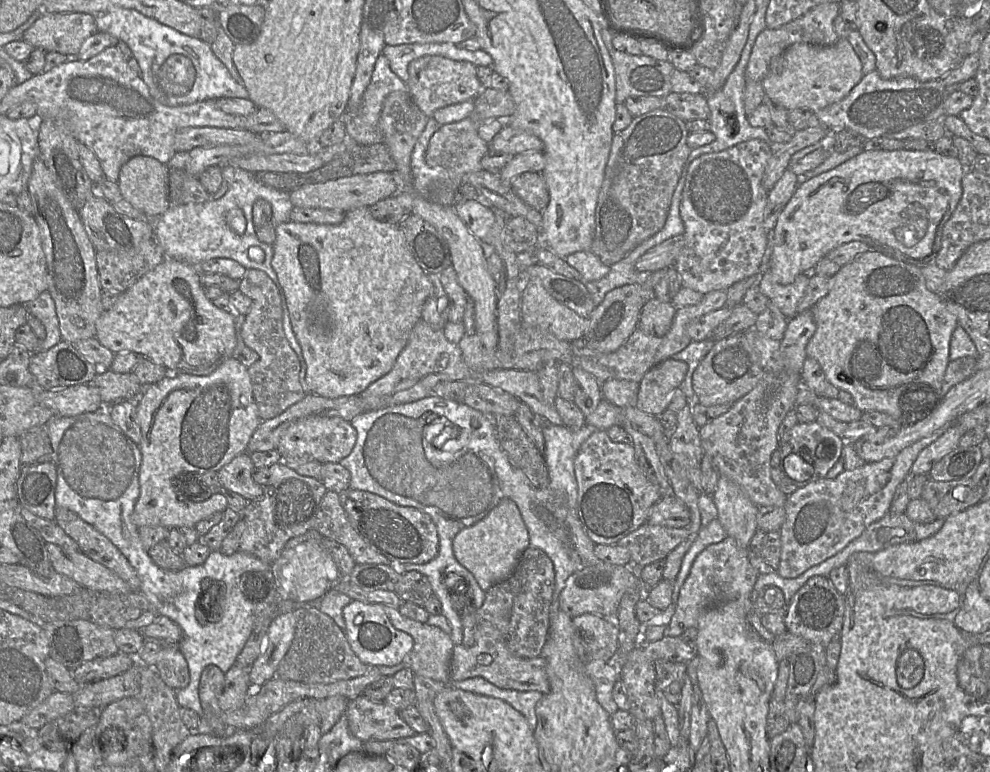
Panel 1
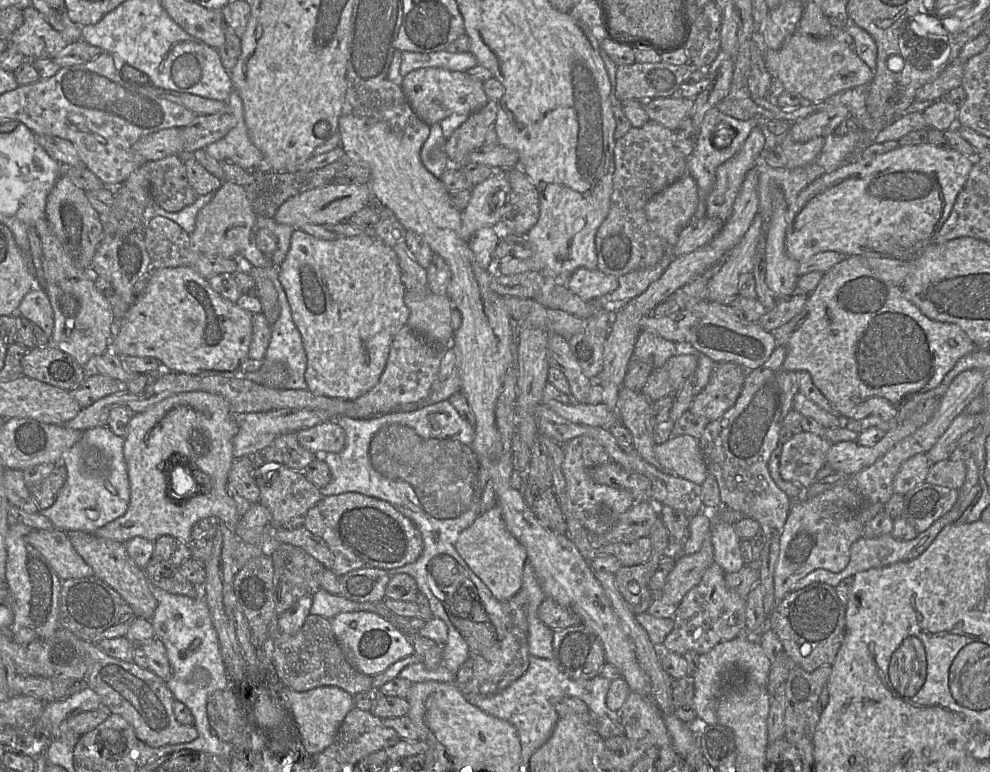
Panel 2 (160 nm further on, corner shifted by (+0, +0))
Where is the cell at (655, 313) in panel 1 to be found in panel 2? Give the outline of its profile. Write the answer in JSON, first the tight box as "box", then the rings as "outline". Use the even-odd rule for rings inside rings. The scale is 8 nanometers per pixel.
{"box":[634,331,678,369],"outline":[[[641,331],[634,350],[634,358],[659,369],[678,351],[676,343],[666,340],[652,332]]]}

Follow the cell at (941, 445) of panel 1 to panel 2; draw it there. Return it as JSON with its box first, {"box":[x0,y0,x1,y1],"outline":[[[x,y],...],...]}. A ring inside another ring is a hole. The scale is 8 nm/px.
{"box":[894,453,930,495],"outline":[[[925,453],[917,454],[906,460],[894,477],[894,493],[906,495],[909,491],[923,484],[930,467]]]}

